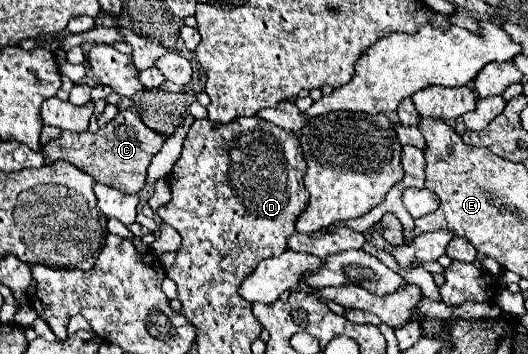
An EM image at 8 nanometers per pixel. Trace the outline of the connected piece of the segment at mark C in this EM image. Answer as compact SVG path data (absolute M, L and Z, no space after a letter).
M126 109L120 111L106 127L100 127L96 133L62 131L58 139L52 139L42 147L42 155L48 165L58 159L64 159L76 165L80 171L92 175L98 183L110 185L122 193L138 193L144 187L146 169L152 157L160 151L162 141L166 141L162 133L156 133L150 127L146 127L142 119L138 119L132 111Z

